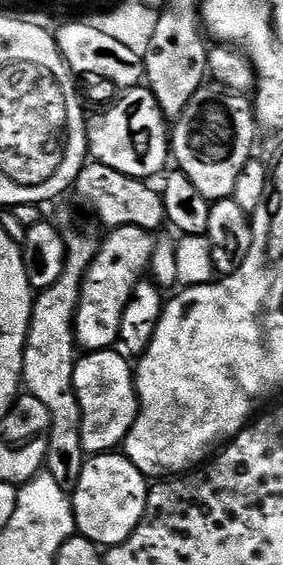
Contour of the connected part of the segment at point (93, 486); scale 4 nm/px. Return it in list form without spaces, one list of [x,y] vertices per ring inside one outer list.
[[[123,453],[91,455],[84,462],[75,490],[70,492],[75,514],[75,530],[100,548],[110,549],[124,543],[137,529],[147,512],[149,480]]]

